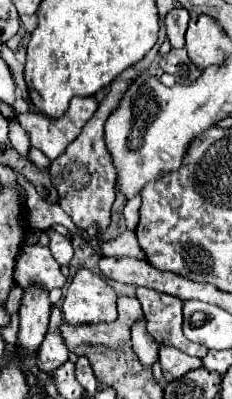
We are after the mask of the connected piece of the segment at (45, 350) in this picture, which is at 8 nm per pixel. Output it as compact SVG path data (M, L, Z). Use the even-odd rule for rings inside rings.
M52 306L52 316L50 316L50 328L48 334L38 350L38 368L42 372L52 372L58 368L62 362L68 360L68 348L64 344L64 338L60 336L60 324L64 322L62 310L58 306Z

